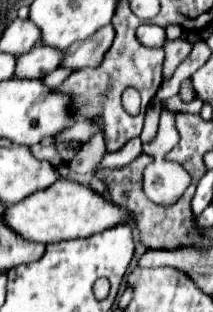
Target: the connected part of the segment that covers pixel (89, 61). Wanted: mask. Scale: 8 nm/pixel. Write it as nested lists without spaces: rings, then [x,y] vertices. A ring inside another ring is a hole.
[[[112,26],[108,28],[100,28],[100,32],[96,32],[94,36],[90,36],[88,40],[80,42],[78,46],[70,46],[64,52],[64,60],[62,60],[62,68],[68,70],[84,70],[84,68],[96,68],[102,64],[104,52],[108,50],[108,46],[112,44]]]

